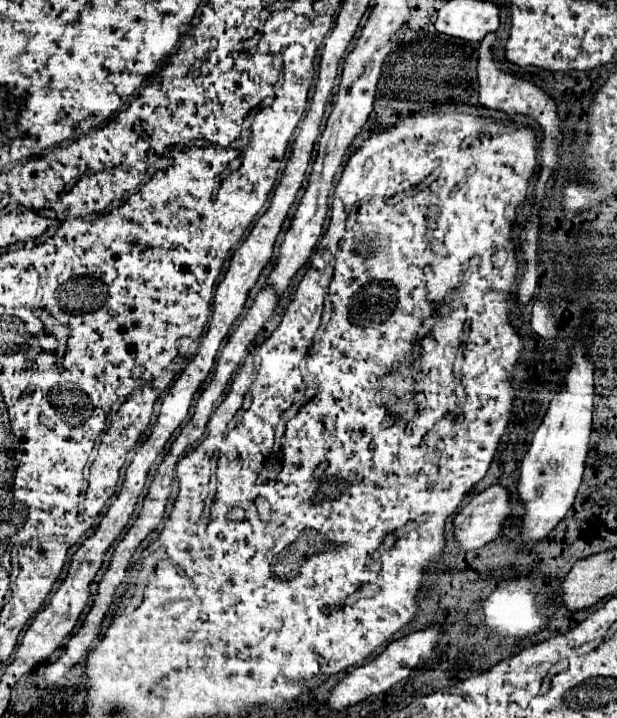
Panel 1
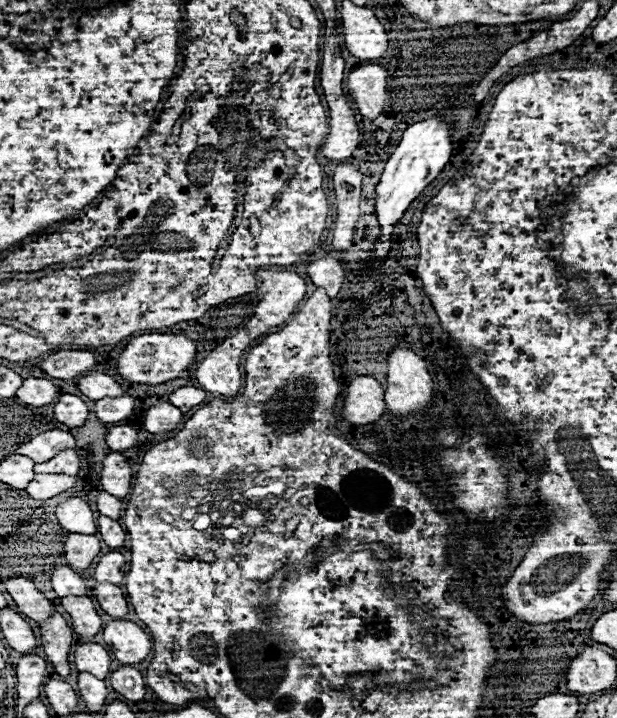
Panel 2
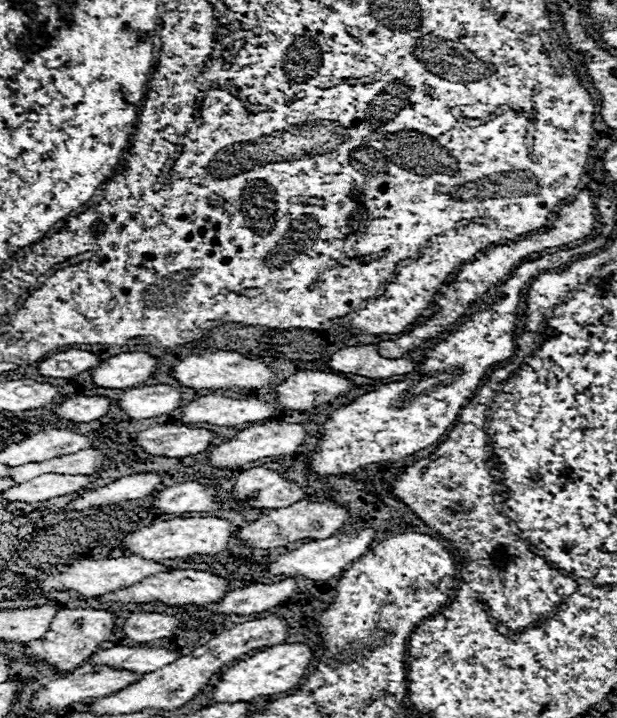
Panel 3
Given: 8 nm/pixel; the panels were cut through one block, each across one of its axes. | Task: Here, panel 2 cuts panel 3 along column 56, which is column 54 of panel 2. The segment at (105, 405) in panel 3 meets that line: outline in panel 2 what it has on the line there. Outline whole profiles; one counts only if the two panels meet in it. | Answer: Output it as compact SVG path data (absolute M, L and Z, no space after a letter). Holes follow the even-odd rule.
M62 394L54 406L54 416L68 428L78 428L86 422L88 406L74 394Z

